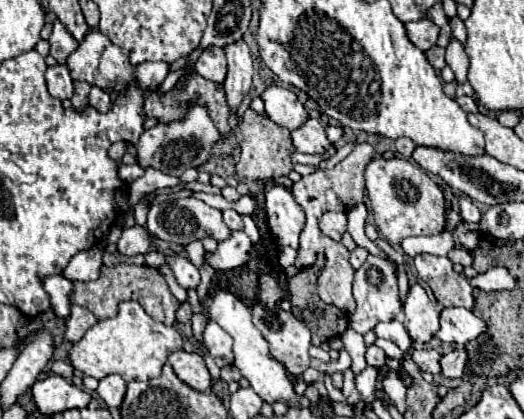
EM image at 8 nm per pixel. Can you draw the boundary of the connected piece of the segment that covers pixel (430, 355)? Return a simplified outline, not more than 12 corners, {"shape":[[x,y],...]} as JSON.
{"shape":[[414,350],[412,360],[420,370],[440,374],[436,350]]}

